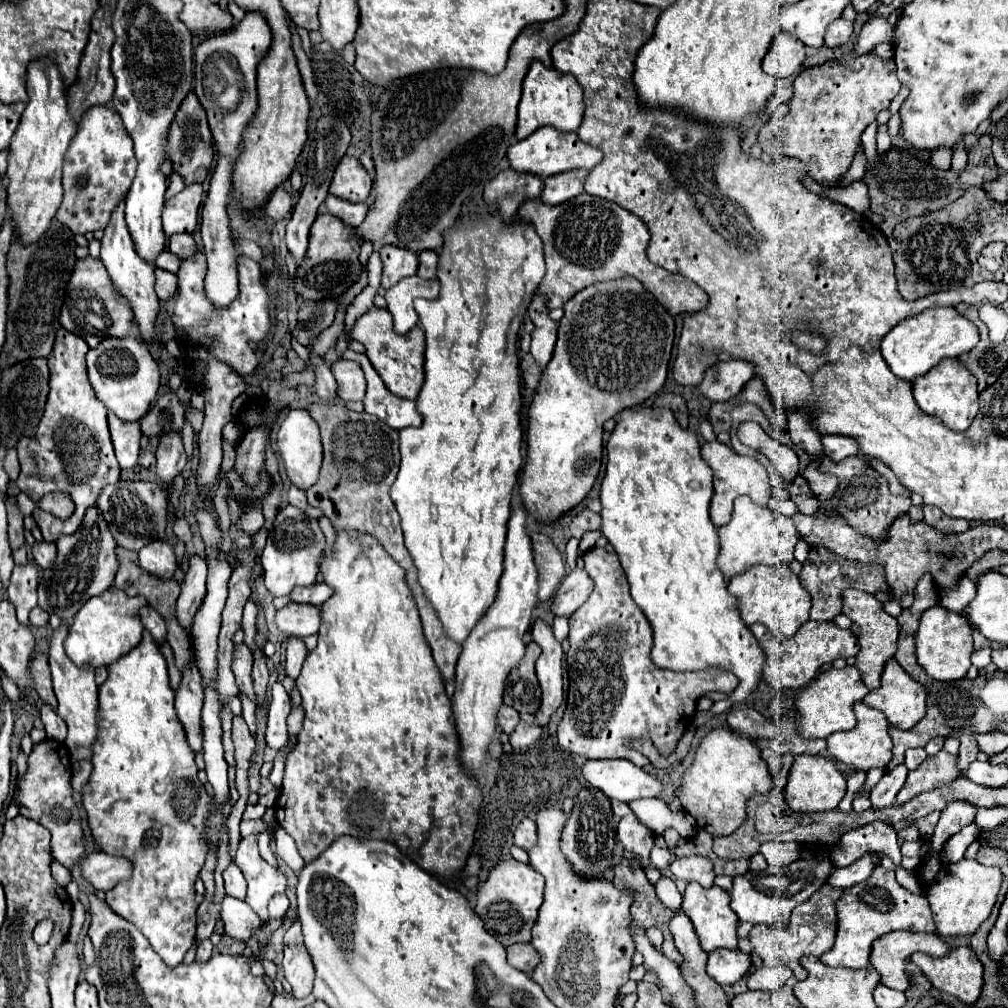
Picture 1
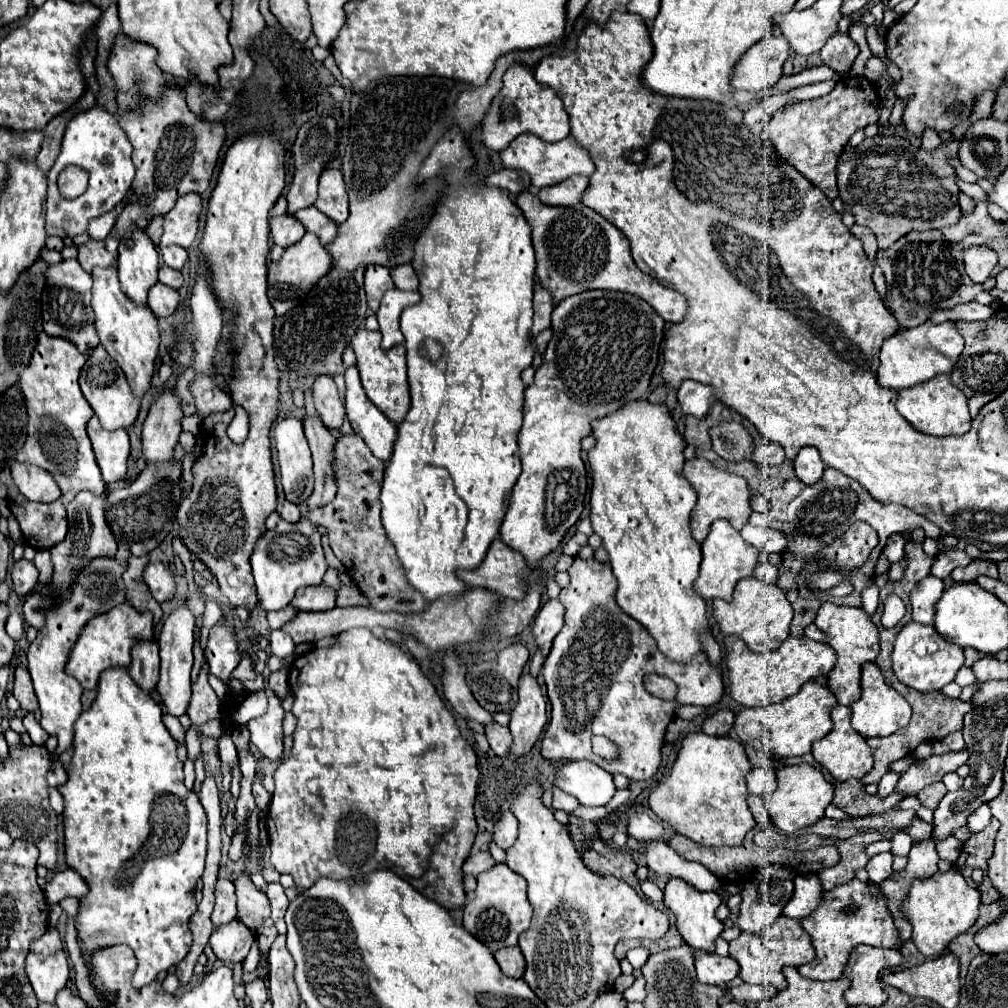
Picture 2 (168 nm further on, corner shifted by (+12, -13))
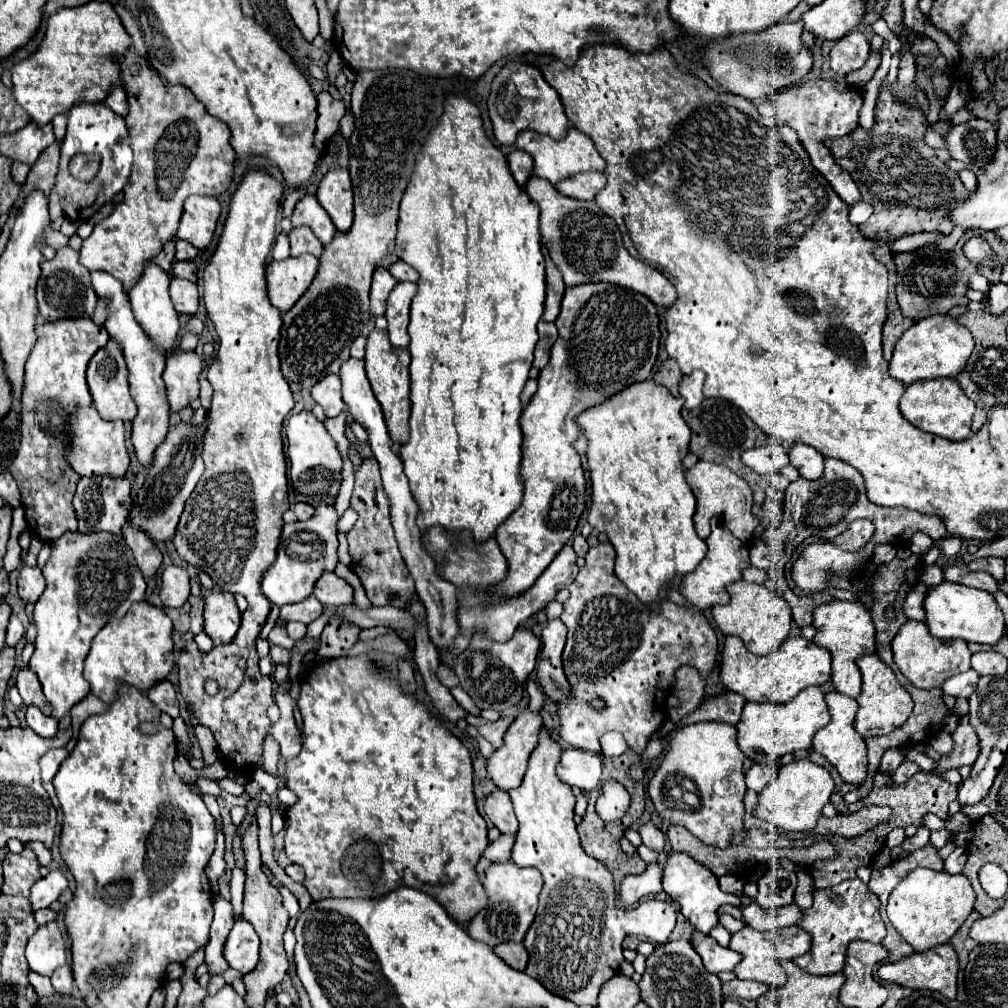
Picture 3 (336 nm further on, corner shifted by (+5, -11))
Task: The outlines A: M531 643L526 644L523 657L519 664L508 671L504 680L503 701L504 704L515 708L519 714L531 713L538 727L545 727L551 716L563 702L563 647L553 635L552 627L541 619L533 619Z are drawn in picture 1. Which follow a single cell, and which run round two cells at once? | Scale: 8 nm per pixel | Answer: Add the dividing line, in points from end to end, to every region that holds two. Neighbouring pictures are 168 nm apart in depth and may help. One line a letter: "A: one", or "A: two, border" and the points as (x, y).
A: two, border (534, 640), (540, 650), (535, 662), (535, 675), (539, 685), (539, 704), (533, 714)

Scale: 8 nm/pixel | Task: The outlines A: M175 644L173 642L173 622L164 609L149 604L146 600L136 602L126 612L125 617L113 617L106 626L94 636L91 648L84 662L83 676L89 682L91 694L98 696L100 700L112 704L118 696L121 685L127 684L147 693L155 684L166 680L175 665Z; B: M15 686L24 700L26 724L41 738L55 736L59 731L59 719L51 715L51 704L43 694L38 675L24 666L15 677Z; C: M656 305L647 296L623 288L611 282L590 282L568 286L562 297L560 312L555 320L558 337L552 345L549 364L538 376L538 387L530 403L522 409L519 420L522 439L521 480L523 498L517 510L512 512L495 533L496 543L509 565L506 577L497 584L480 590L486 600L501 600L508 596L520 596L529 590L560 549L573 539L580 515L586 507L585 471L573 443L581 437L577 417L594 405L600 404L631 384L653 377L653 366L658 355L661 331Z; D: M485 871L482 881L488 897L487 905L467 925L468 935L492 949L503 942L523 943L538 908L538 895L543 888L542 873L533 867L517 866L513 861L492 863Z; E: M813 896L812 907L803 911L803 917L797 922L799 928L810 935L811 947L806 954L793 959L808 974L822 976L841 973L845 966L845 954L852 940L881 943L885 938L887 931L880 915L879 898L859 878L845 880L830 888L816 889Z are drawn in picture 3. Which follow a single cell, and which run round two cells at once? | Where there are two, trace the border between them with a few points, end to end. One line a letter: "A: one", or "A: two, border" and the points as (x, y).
A: one
B: two, border (26, 708), (29, 705), (35, 705), (44, 714), (50, 715)
C: one
D: one
E: one

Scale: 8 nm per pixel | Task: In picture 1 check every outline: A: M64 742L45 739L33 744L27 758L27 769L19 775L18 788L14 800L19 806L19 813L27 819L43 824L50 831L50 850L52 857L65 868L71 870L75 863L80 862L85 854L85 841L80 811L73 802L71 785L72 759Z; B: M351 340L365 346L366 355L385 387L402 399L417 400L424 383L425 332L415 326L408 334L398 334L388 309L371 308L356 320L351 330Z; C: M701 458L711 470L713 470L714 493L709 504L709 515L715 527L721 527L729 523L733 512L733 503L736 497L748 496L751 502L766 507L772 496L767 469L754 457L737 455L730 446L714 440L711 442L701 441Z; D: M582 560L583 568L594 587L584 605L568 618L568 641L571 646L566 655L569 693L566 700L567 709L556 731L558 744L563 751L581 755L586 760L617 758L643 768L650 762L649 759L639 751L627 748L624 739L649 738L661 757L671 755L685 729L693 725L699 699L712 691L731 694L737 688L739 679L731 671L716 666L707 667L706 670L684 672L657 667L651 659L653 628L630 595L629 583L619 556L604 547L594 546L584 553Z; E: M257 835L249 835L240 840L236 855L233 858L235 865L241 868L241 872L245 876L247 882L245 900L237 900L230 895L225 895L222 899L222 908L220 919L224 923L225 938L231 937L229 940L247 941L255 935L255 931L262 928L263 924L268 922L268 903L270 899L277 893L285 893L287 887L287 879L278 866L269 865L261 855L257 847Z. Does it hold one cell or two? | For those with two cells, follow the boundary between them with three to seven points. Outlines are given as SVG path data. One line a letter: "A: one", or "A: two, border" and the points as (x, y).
A: one
B: one
C: one
D: one
E: two, border (244, 900), (254, 912), (264, 923)

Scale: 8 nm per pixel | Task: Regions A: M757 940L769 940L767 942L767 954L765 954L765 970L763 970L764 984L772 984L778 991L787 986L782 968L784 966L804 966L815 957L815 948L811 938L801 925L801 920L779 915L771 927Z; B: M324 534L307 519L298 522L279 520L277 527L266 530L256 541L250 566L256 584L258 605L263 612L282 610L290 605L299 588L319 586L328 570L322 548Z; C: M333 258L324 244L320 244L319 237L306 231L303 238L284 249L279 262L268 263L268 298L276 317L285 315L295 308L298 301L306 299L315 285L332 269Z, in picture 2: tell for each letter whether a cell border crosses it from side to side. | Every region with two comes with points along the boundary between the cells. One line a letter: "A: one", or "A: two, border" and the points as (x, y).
A: one
B: one
C: one

